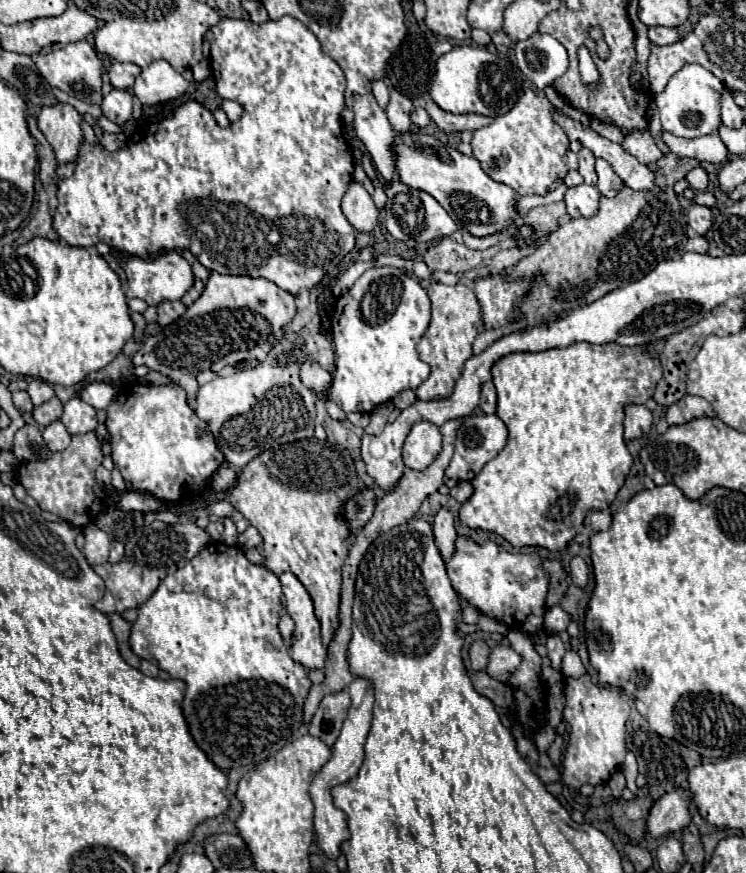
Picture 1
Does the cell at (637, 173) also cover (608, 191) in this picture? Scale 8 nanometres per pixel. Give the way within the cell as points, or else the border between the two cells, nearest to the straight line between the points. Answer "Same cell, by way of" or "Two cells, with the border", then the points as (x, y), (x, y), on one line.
Two cells, with the border (597, 159), (603, 158), (608, 162), (625, 185)

